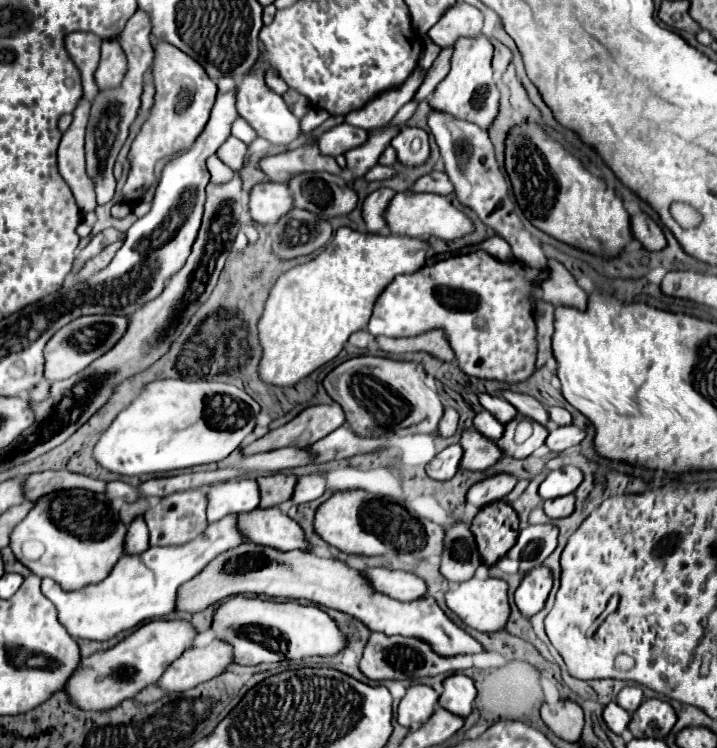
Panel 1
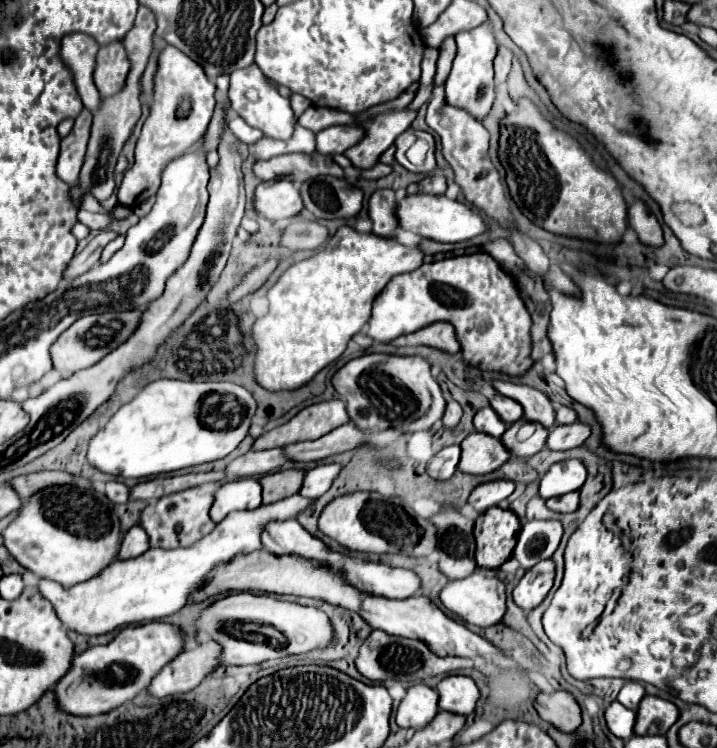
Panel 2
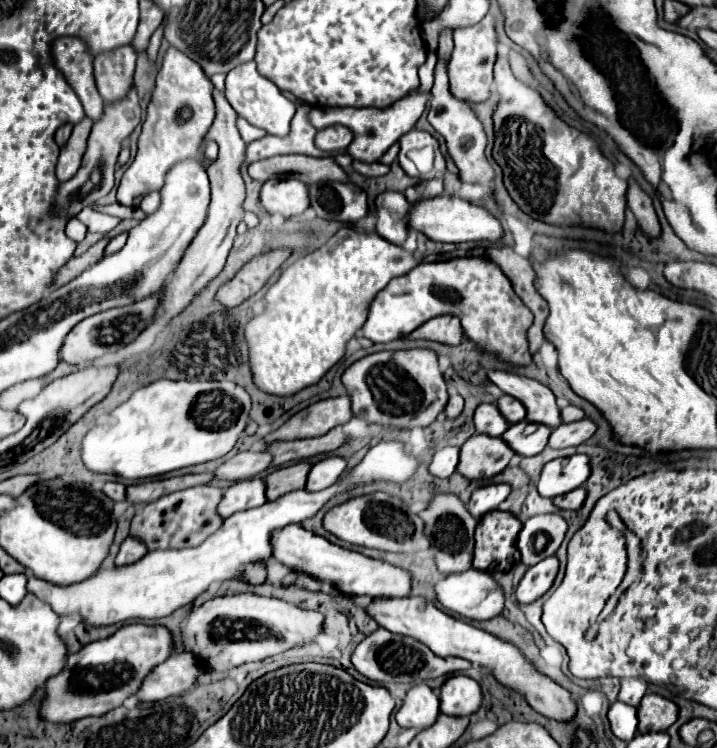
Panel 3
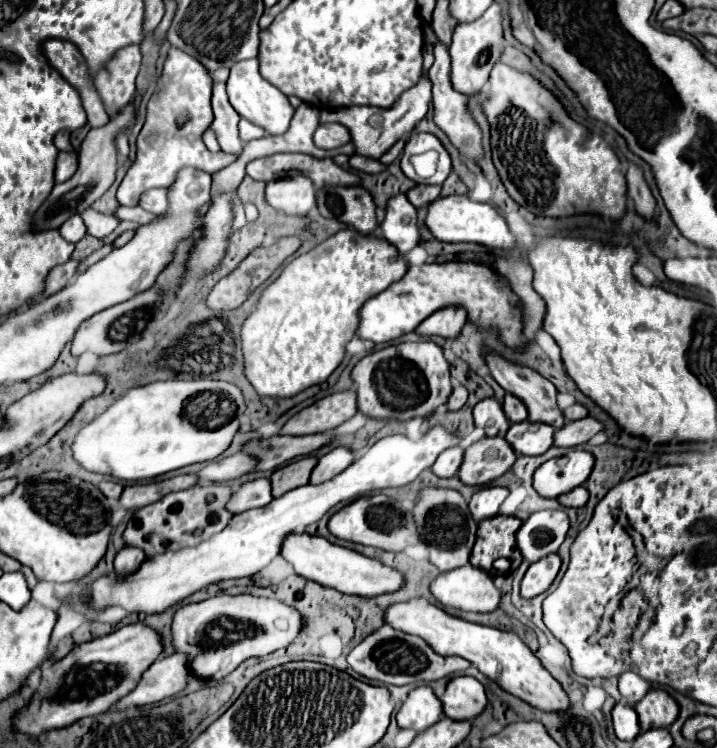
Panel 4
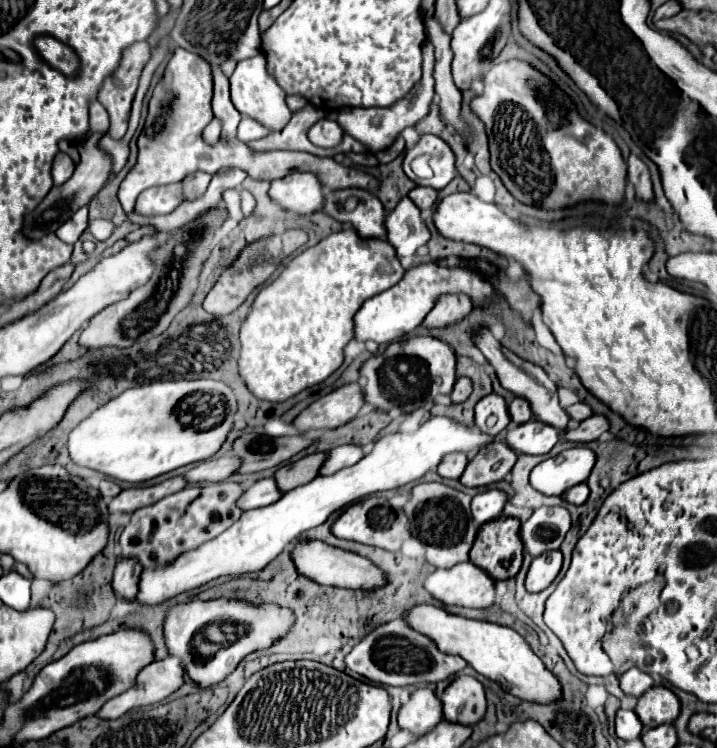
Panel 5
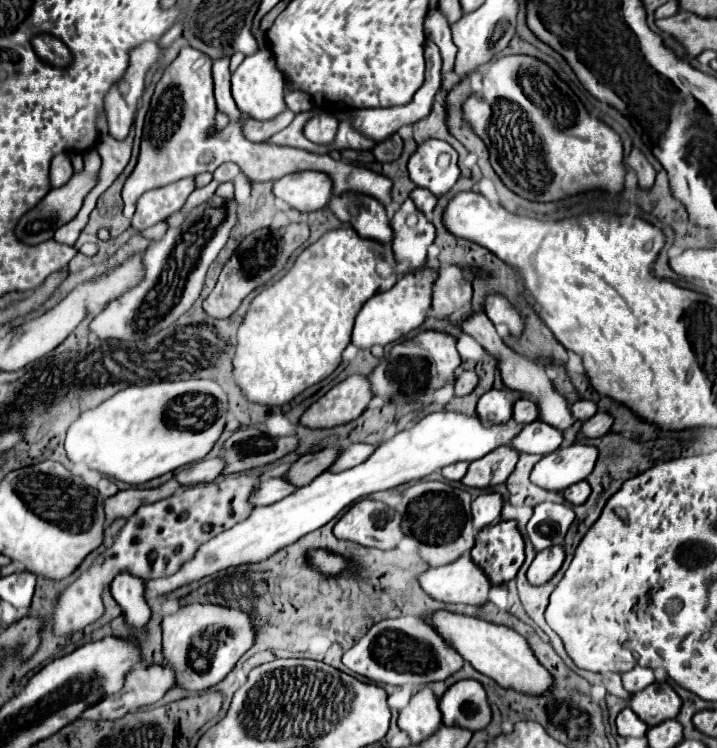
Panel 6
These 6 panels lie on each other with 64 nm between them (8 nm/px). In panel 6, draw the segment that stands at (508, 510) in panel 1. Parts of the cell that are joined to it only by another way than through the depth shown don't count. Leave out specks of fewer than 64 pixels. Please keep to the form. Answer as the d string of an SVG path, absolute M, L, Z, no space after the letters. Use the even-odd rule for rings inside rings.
M514 520L498 522L478 532L472 560L492 584L504 584L516 576L524 562L524 538Z

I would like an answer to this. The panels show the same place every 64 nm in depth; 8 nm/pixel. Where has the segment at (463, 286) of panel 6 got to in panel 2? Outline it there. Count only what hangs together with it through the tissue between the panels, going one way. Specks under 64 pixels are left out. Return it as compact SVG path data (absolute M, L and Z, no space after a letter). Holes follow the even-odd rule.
M446 322L430 324L430 326L414 332L414 334L400 336L388 344L396 346L396 348L400 348L400 346L432 346L432 348L438 348L446 354L456 354L460 350L456 336L454 336L454 328Z

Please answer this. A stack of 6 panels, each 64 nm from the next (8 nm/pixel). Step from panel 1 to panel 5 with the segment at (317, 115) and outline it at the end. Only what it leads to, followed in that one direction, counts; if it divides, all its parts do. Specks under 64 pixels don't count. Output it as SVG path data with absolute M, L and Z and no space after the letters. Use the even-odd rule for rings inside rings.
M430 42L424 44L422 56L424 56L424 62L422 62L420 84L416 84L416 88L412 88L412 92L408 92L408 96L404 96L404 100L398 100L396 104L392 104L388 108L342 108L342 110L328 112L326 118L336 120L352 138L356 138L358 142L362 142L366 146L366 150L372 152L372 154L380 152L382 148L388 148L398 138L398 134L404 128L414 126L416 122L420 122L428 114L428 110L430 110L432 98L434 98L434 80L432 80L434 46Z

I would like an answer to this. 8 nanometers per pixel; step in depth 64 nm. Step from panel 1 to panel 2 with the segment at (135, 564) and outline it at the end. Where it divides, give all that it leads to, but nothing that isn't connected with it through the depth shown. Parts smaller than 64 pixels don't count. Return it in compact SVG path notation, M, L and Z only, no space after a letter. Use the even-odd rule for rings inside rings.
M294 494L286 500L278 500L274 504L260 506L256 510L232 512L222 522L216 524L214 532L210 532L208 536L204 536L202 540L198 540L188 548L176 548L176 550L150 548L148 552L132 560L114 560L100 576L76 584L72 588L62 588L58 582L49 579L40 580L38 586L42 596L52 602L64 626L84 636L100 636L122 626L130 626L146 620L158 620L186 606L190 592L200 588L204 576L218 562L228 562L238 552L260 550L262 548L260 532L266 522L294 518L310 502L312 502L310 498L302 498Z

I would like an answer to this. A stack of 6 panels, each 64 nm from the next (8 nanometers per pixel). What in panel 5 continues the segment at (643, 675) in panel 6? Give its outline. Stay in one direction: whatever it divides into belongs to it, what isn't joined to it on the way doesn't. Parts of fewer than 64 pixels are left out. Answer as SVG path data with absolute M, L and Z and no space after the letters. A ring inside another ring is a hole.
M630 668L628 672L624 672L620 676L620 688L624 694L628 696L634 696L634 698L640 698L644 690L652 688L652 676L646 674L646 672L640 672L638 668Z

